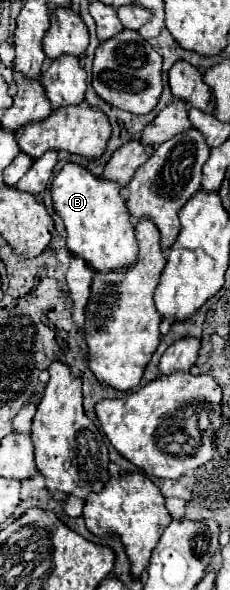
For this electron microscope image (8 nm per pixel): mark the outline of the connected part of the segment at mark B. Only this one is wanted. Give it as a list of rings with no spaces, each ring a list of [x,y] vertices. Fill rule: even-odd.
[[[66,164],[52,180],[52,202],[66,226],[66,246],[72,256],[88,262],[94,272],[132,268],[138,256],[138,244],[118,184],[96,178],[76,164]]]

